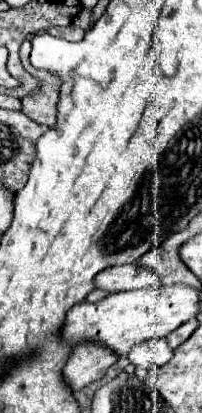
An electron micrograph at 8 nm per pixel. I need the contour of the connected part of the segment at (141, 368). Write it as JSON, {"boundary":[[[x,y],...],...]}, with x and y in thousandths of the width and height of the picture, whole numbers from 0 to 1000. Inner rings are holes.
{"boundary":[[[812,818],[733,823],[733,828],[673,833],[634,852],[634,867],[644,867],[644,877],[668,886],[668,908],[708,925],[713,935],[733,935],[723,920],[738,913],[738,896],[812,886],[851,867],[851,847],[842,847],[842,838],[822,833]]]}

